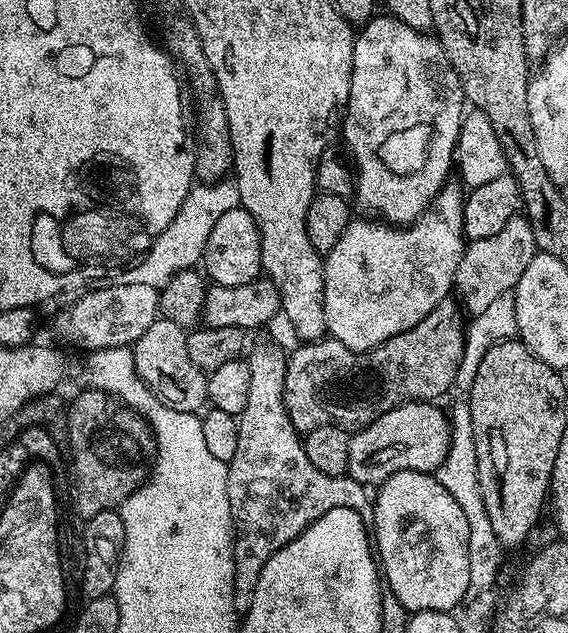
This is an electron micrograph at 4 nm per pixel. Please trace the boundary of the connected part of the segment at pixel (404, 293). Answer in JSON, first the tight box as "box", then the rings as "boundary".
{"box":[322,183,468,353],"boundary":[[[447,183],[434,196],[430,208],[405,227],[395,227],[377,220],[351,220],[344,235],[340,235],[336,247],[325,254],[322,266],[327,334],[355,353],[369,353],[377,345],[416,327],[416,323],[420,323],[424,315],[428,315],[442,301],[447,300],[454,287],[456,267],[460,267],[462,252],[468,244],[462,231],[463,204],[463,186]]]}

